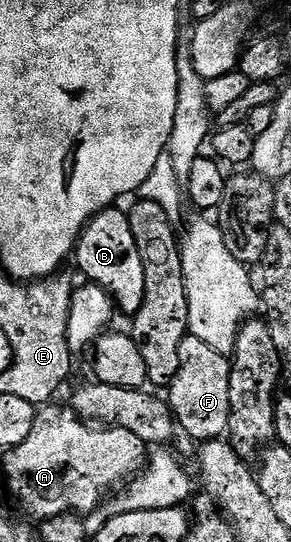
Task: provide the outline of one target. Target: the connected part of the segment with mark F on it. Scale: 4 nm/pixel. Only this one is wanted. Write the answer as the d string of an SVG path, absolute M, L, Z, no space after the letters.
M187 334L179 342L179 374L175 374L169 384L167 403L178 429L196 442L220 440L228 433L231 418L230 363L230 357L219 354L219 350L211 350L211 346L199 338Z

